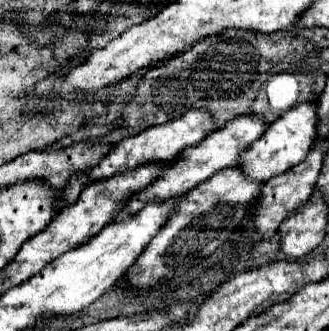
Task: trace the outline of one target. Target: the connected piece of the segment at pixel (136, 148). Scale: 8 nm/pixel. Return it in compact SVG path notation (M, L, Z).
M188 110L180 118L174 118L174 120L166 122L166 124L158 124L158 126L146 128L138 136L124 138L122 142L118 142L114 146L114 152L110 152L110 156L106 156L106 160L102 160L102 164L98 164L98 168L94 168L94 172L90 172L90 176L86 176L86 180L74 180L74 184L70 184L70 188L64 190L64 200L68 204L72 204L72 200L78 198L78 192L82 192L82 188L90 180L98 180L102 176L112 176L114 172L128 172L130 168L136 168L138 164L144 164L144 162L148 164L150 160L170 160L170 158L178 156L184 148L196 146L210 132L214 132L214 124L216 124L216 118L208 110Z

